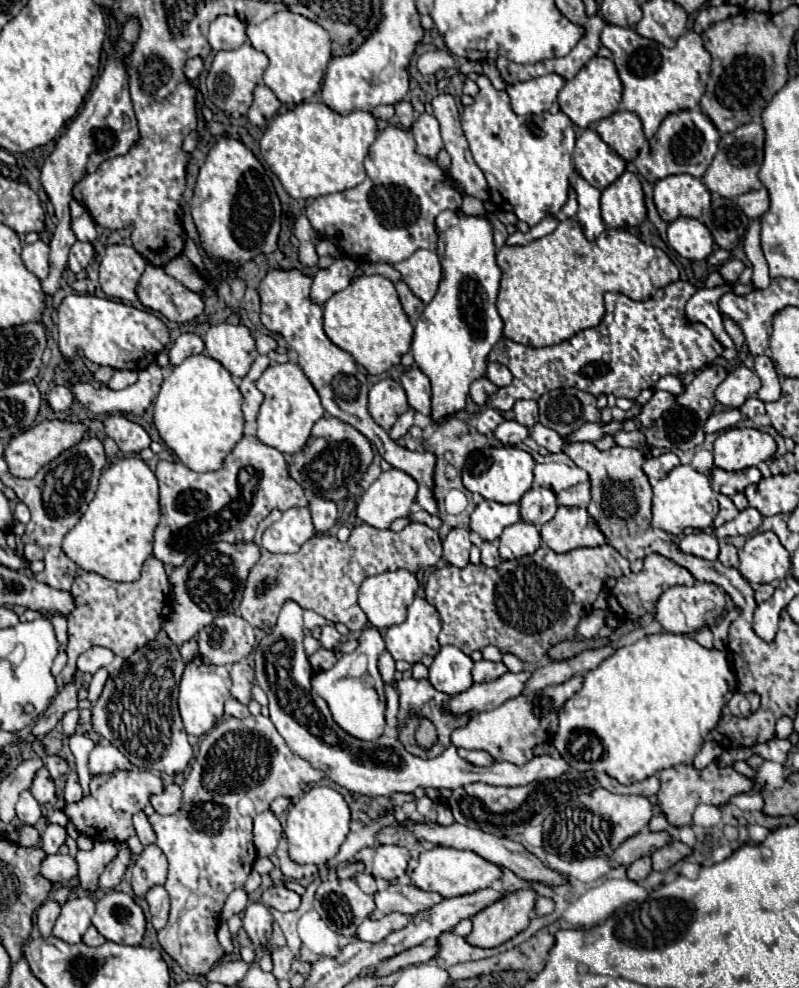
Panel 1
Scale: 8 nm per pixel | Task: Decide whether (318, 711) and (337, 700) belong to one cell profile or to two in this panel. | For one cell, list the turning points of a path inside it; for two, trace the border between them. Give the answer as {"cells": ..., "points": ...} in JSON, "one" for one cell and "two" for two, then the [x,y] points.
{"cells":"two","points":[[313,673],[311,677],[312,690],[327,702],[328,708],[340,728],[343,728],[354,738],[365,741],[378,740],[380,736],[384,735]]}

